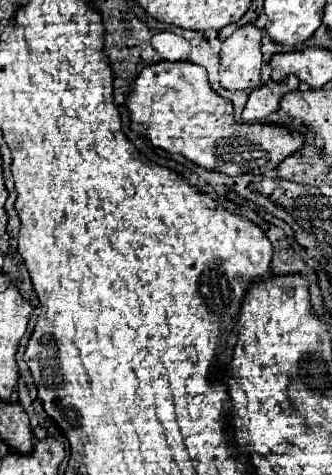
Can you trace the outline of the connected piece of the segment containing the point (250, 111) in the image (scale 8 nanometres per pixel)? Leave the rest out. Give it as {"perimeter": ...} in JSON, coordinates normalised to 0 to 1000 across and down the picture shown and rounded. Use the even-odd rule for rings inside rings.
{"perimeter":[[[864,160],[852,173],[822,173],[822,168],[798,173],[786,185],[750,198],[750,211],[732,227],[732,257],[780,257],[810,240],[834,236],[846,206],[864,194],[895,189],[895,181],[901,168],[889,160]]]}

